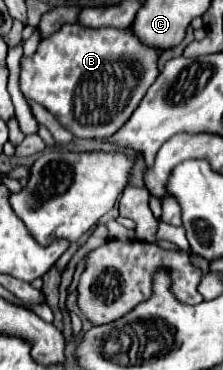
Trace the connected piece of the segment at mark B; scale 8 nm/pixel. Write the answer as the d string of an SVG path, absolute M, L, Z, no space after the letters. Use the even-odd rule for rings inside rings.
M64 24L58 32L38 44L38 50L32 58L22 58L20 88L24 98L30 98L48 108L48 112L76 138L108 138L110 134L116 134L124 122L128 122L146 90L156 80L158 56L158 50L142 46L128 28L92 30L78 24Z

